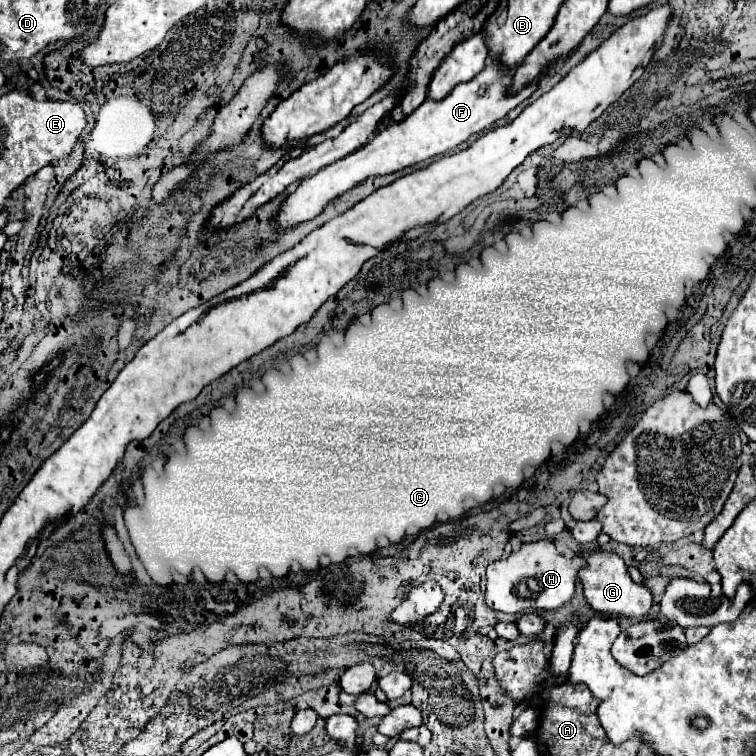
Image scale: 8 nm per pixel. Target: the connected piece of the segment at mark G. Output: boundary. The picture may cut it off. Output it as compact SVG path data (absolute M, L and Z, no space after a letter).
M597 549L597 551L581 551L579 555L587 561L587 565L579 571L579 581L583 583L587 603L595 611L609 615L609 617L613 615L645 617L645 613L651 609L651 593L645 585L637 585L631 581L627 567L617 553Z

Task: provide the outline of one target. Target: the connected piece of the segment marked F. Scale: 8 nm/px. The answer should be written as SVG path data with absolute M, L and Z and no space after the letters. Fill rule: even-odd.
M491 61L471 81L459 83L455 87L455 91L451 91L445 99L433 101L427 97L411 115L407 115L403 121L391 123L383 131L375 133L375 137L367 145L357 149L355 153L323 167L317 175L303 179L299 183L299 187L283 201L281 211L275 217L279 231L283 233L283 231L291 229L293 225L313 219L315 215L319 215L319 211L323 211L323 207L331 199L349 191L363 179L375 177L375 175L389 175L389 173L401 171L405 167L417 165L425 159L431 159L435 155L441 155L449 149L455 149L457 145L467 141L471 135L481 133L483 129L491 127L495 121L503 119L521 101L531 97L541 81L541 79L535 79L533 83L527 83L521 91L509 93L507 87L511 83L513 73L515 73L515 69L507 69L507 67L501 67L499 61ZM505 81L507 81L507 85L505 85Z

